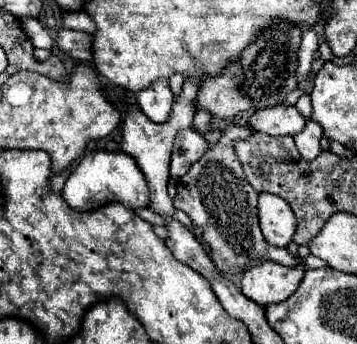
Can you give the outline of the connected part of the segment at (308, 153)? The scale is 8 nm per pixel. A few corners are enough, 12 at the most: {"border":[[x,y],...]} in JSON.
{"border":[[315,121],[295,135],[303,159],[313,161],[321,153],[323,129]]}

